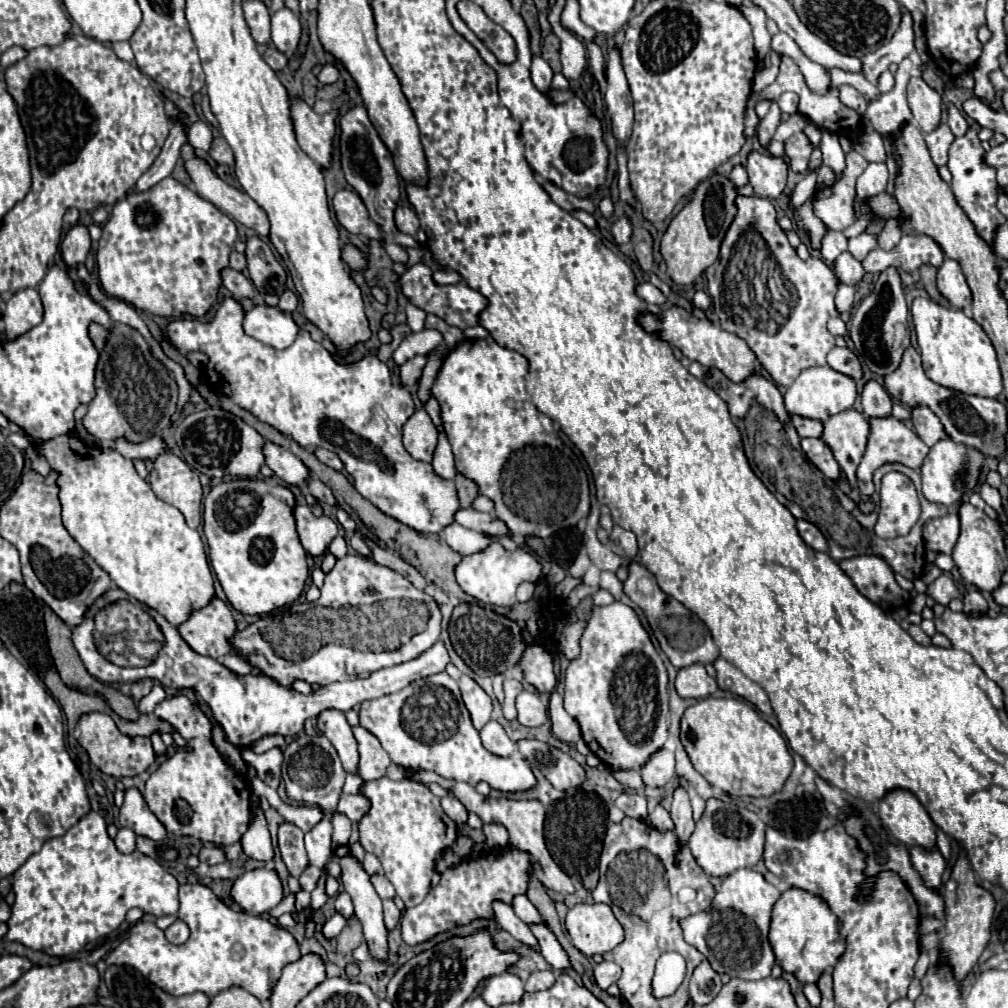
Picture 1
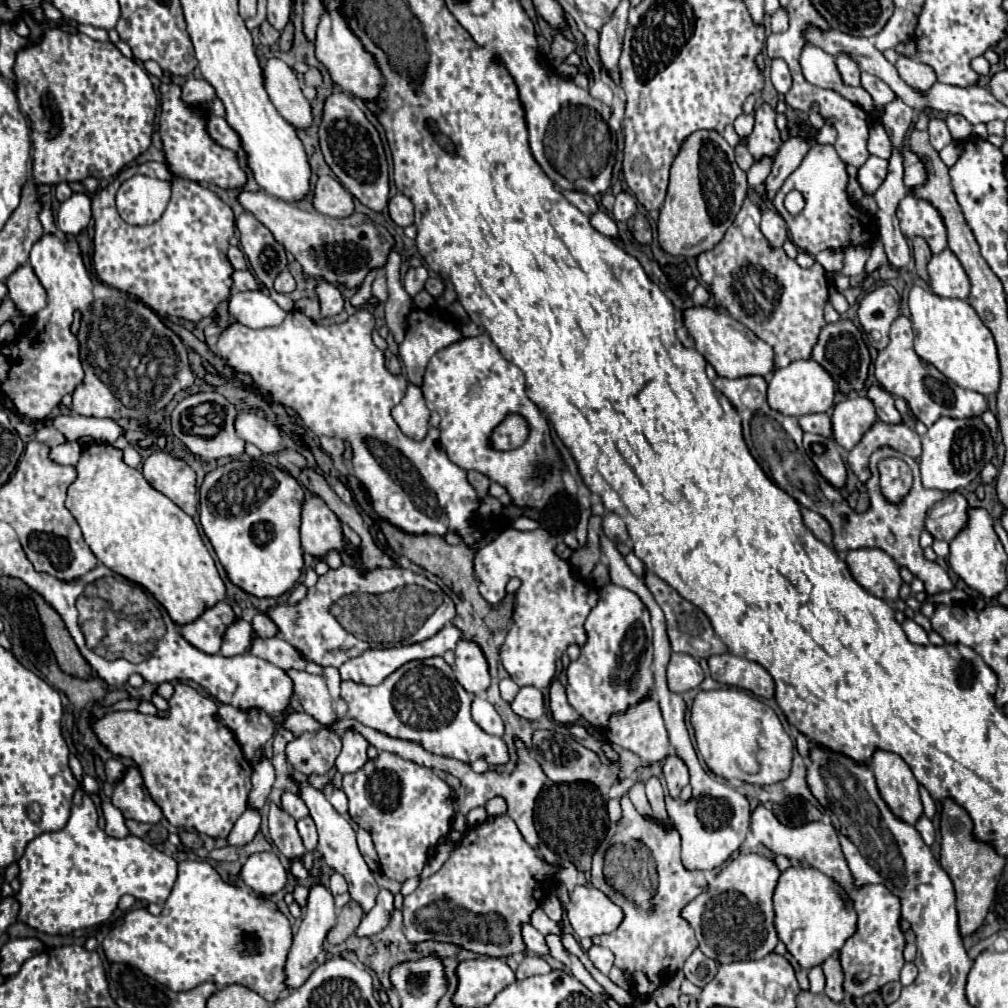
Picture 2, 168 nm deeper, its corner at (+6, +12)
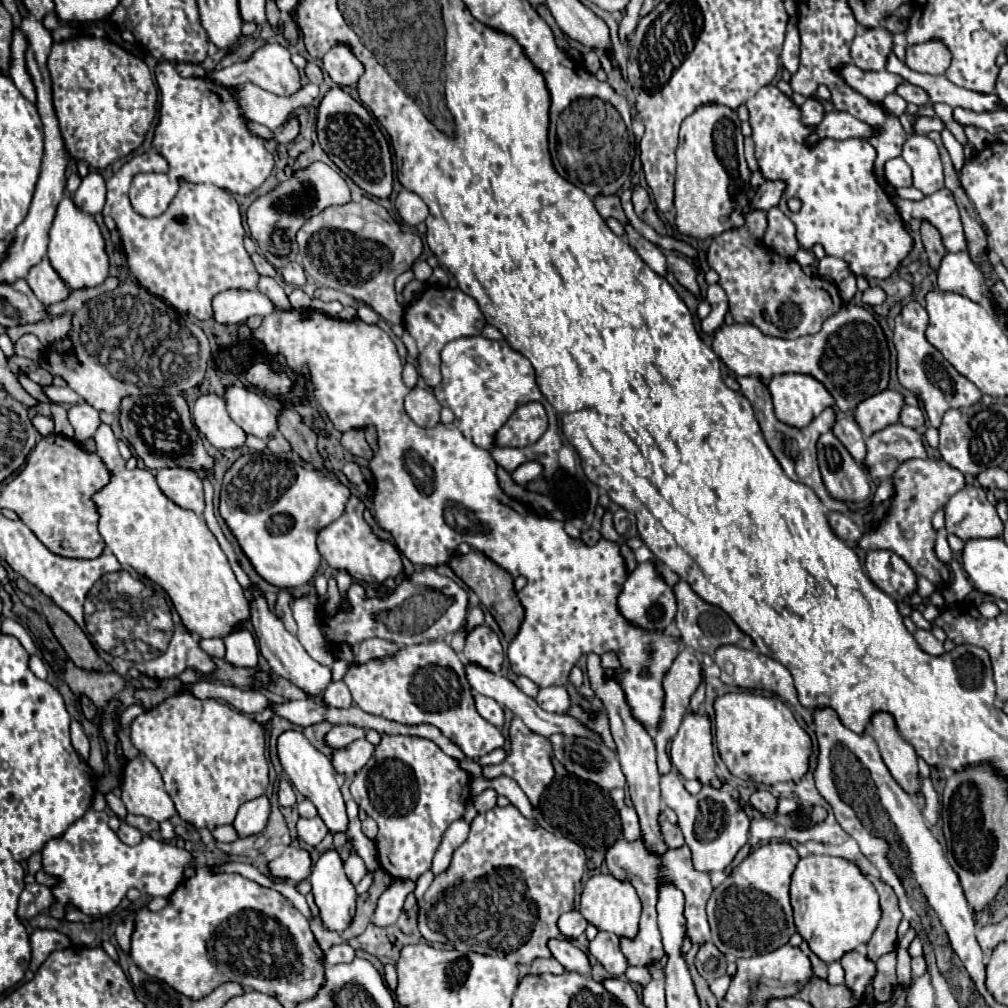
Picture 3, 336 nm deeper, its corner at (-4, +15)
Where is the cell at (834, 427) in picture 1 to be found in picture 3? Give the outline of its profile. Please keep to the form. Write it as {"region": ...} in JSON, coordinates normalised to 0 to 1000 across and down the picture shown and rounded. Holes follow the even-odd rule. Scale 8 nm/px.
{"region":[[[875,388],[859,398],[855,398],[849,404],[849,420],[853,422],[857,434],[863,434],[865,430],[887,422],[893,418],[893,408],[897,404],[897,392],[891,388]]]}

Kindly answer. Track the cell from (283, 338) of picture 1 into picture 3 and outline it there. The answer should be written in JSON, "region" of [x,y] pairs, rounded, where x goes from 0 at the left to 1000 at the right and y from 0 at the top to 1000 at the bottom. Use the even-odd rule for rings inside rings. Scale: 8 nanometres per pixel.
{"region":[[[224,287],[210,297],[212,318],[218,322],[240,322],[250,313],[268,313],[272,303],[258,289]]]}

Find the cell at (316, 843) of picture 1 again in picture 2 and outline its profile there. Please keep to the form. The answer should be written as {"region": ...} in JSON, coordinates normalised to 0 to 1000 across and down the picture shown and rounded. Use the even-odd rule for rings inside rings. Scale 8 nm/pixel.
{"region":[[[308,810],[296,813],[296,825],[298,825],[300,833],[302,833],[302,839],[304,839],[306,843],[312,843],[313,837],[315,837],[315,827],[313,827],[312,813],[310,813]]]}

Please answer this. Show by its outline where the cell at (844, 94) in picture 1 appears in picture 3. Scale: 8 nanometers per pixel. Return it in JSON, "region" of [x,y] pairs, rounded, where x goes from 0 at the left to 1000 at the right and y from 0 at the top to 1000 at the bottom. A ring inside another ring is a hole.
{"region":[[[879,27],[857,29],[857,33],[849,35],[845,41],[845,63],[857,70],[873,70],[879,66],[885,47],[885,33]]]}

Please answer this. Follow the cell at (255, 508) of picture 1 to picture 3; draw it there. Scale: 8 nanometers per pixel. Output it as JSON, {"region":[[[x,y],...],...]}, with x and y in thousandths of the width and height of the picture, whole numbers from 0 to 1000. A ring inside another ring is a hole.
{"region":[[[246,449],[234,455],[234,459],[222,471],[218,489],[218,511],[232,527],[240,547],[246,551],[256,570],[274,582],[290,584],[306,578],[312,572],[319,557],[313,543],[315,525],[325,523],[341,509],[345,493],[347,485],[335,475],[333,469],[327,469],[323,465],[304,465],[300,461],[290,461],[286,455],[268,449]]]}

